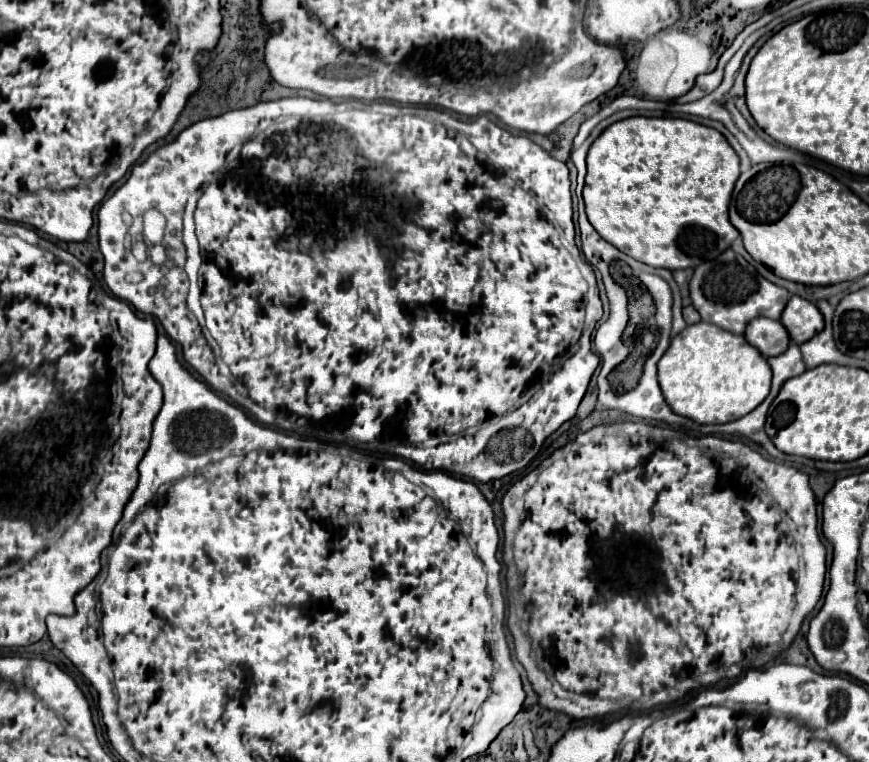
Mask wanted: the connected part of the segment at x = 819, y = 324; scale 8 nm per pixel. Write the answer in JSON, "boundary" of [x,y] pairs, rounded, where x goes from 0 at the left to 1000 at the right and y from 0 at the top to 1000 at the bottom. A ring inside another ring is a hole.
{"boundary":[[[913,388],[908,394],[906,404],[901,407],[899,423],[915,451],[924,451],[947,433],[947,415],[940,402],[919,388]]]}

